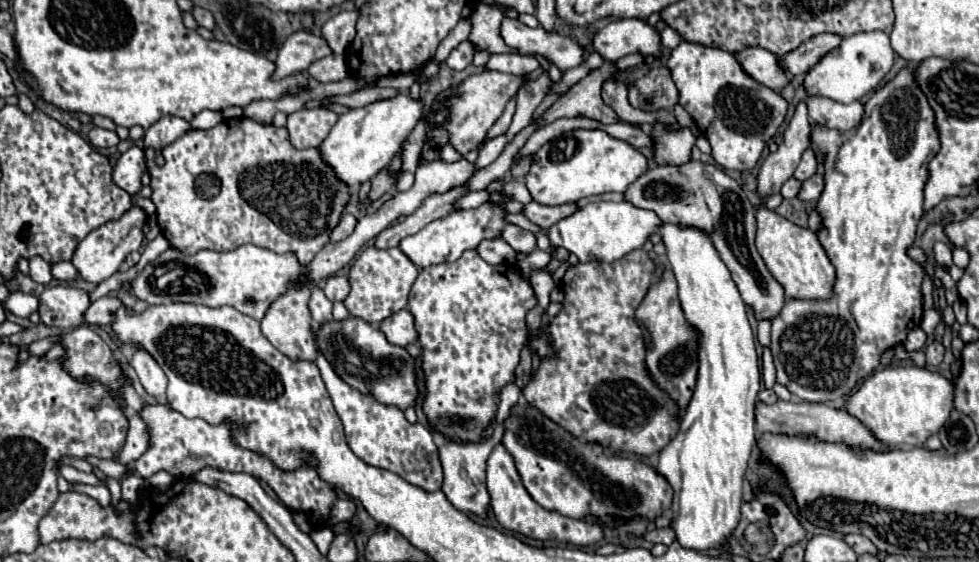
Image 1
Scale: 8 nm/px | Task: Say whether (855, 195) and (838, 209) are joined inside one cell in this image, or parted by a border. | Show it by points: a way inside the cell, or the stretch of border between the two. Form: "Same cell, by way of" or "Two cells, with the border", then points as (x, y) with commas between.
Same cell, by way of (846, 205)

